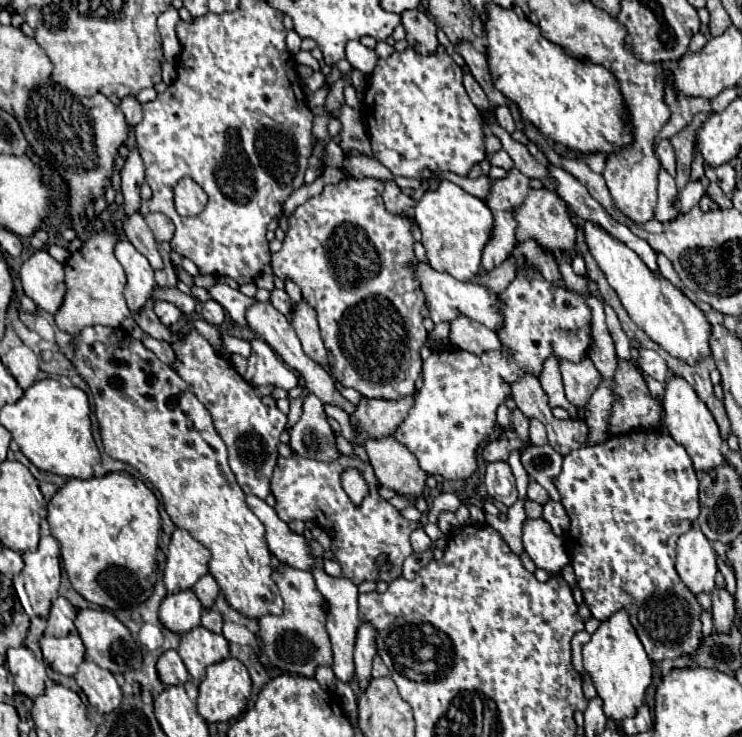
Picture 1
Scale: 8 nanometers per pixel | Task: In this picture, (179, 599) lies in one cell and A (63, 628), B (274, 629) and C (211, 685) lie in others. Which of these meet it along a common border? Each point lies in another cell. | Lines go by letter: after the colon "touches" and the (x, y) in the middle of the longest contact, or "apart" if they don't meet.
A: apart
B: apart
C: apart

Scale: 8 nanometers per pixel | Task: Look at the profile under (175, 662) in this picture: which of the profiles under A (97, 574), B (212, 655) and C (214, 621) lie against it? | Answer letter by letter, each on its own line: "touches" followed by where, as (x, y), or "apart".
A: apart
B: touches (184, 664)
C: apart

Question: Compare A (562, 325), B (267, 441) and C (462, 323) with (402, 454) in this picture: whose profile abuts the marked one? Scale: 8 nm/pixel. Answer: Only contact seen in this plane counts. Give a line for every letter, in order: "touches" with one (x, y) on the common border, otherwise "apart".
A: touches (412, 454)
B: apart
C: apart

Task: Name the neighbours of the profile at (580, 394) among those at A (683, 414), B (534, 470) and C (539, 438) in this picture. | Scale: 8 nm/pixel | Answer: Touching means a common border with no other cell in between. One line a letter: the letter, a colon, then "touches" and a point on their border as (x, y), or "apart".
A: apart
B: apart
C: apart

